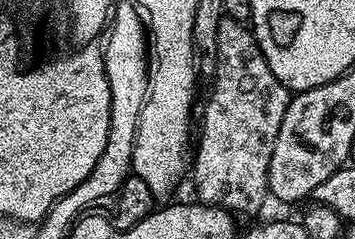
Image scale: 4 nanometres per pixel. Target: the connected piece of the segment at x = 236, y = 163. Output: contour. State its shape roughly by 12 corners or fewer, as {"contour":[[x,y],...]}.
{"contour":[[218,26],[195,197],[236,216],[270,198],[290,91],[251,29]]}

